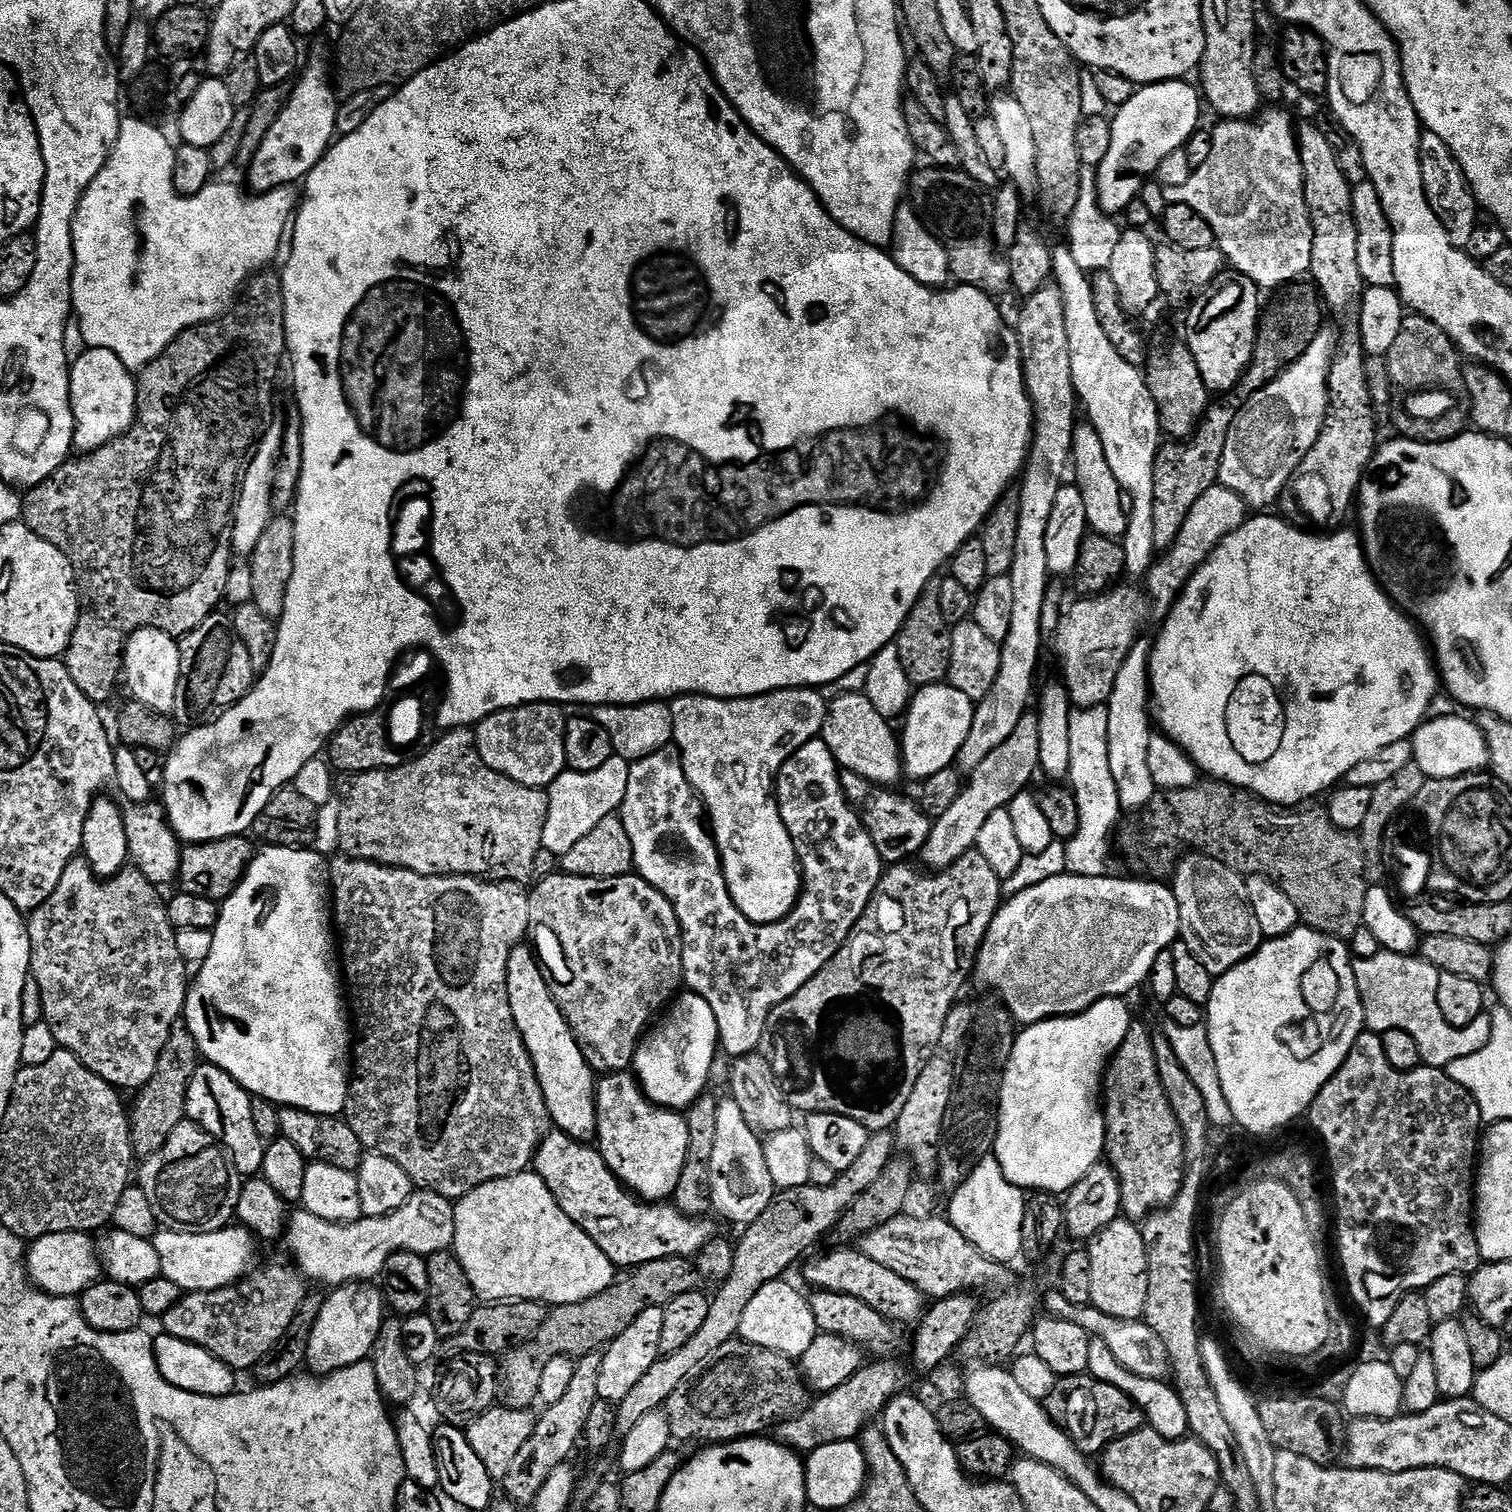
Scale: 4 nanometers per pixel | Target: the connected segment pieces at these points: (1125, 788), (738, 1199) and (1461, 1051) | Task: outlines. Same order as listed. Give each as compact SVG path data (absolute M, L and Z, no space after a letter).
M1137 639L1135 646L1126 654L1118 678L1114 678L1114 690L1110 694L1106 711L1108 725L1108 749L1110 750L1110 772L1118 786L1121 809L1139 813L1147 808L1158 789L1154 774L1150 774L1150 738L1154 735L1154 720L1150 715L1150 657L1152 644Z
M730 1096L718 1102L717 1127L714 1137L714 1158L710 1158L710 1186L715 1215L725 1216L732 1224L753 1224L770 1206L778 1189L766 1170L761 1137L746 1122L745 1115Z
M1382 950L1374 958L1353 959L1352 969L1362 998L1364 1027L1367 1031L1384 1033L1386 1030L1406 1030L1418 1042L1422 1061L1427 1067L1447 1069L1450 1062L1478 1054L1490 1042L1491 1015L1474 1018L1470 1026L1455 1028L1442 1018L1438 1010L1438 978L1440 972L1421 960L1419 955L1394 953Z

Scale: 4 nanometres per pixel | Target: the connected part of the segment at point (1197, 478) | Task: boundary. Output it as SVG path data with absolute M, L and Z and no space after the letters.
M1213 403L1204 413L1204 419L1191 437L1183 442L1168 442L1156 455L1154 470L1154 542L1157 549L1167 550L1176 540L1176 533L1182 530L1194 502L1218 483L1220 463L1226 450L1226 438L1234 422L1237 409L1228 404Z

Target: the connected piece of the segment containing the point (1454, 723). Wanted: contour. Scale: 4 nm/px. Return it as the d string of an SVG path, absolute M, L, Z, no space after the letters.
M1440 716L1437 720L1425 719L1424 723L1412 733L1412 755L1417 766L1424 771L1425 777L1430 780L1465 776L1468 772L1482 772L1489 767L1488 743L1479 723L1467 720L1464 716Z

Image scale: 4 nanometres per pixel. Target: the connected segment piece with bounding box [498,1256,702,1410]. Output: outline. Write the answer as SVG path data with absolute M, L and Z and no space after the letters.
M667 1256L658 1258L658 1262L642 1262L633 1268L617 1271L616 1279L602 1294L594 1294L594 1298L586 1298L581 1304L558 1304L549 1311L546 1322L522 1346L512 1348L498 1360L500 1373L499 1399L505 1408L531 1409L532 1403L540 1400L542 1374L546 1365L559 1356L579 1358L587 1352L600 1352L642 1310L647 1308L663 1308L678 1294L690 1294L701 1287L702 1279L696 1271L691 1259L683 1256Z

